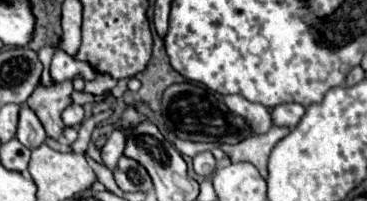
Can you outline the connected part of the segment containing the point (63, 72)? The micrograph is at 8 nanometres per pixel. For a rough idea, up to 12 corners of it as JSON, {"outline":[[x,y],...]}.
{"outline":[[55,51],[51,79],[61,83],[81,73],[83,63],[65,51]]}

